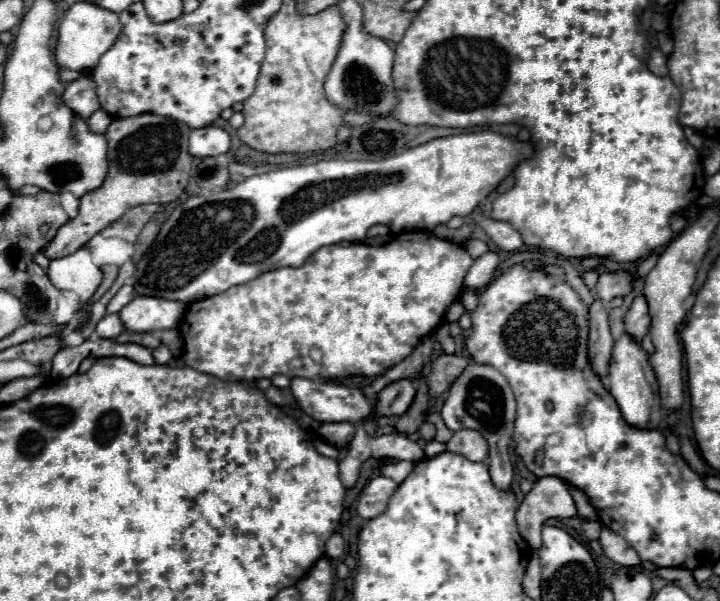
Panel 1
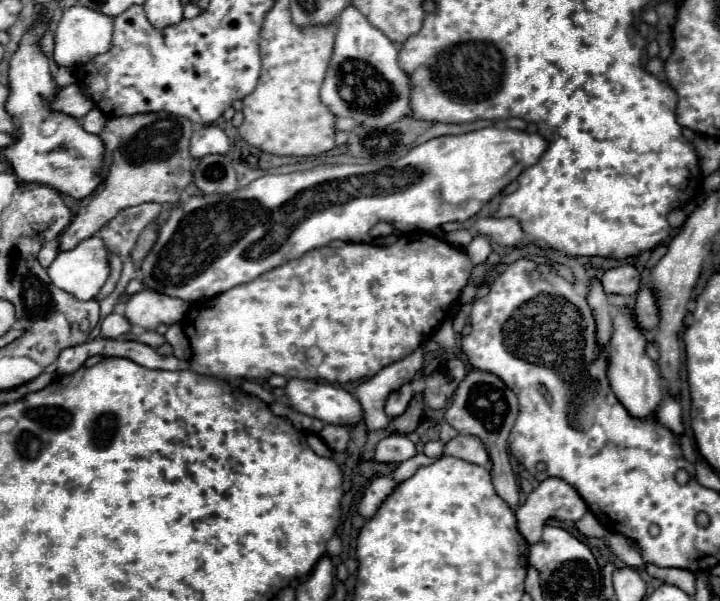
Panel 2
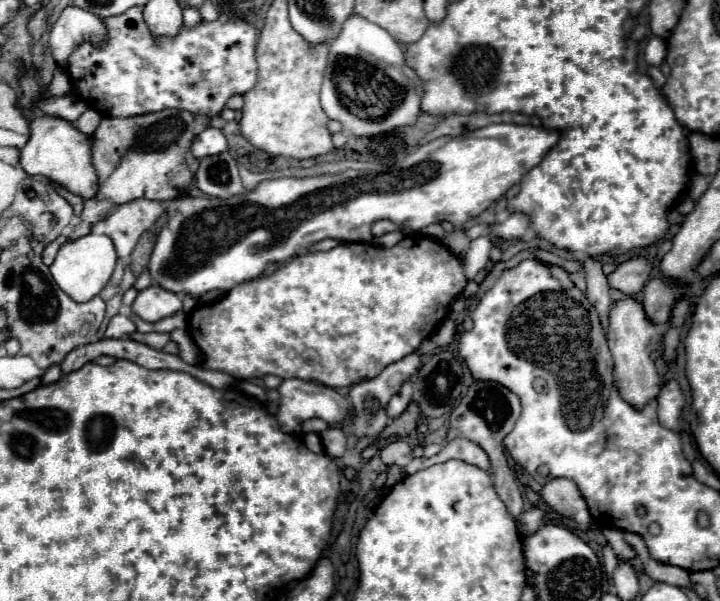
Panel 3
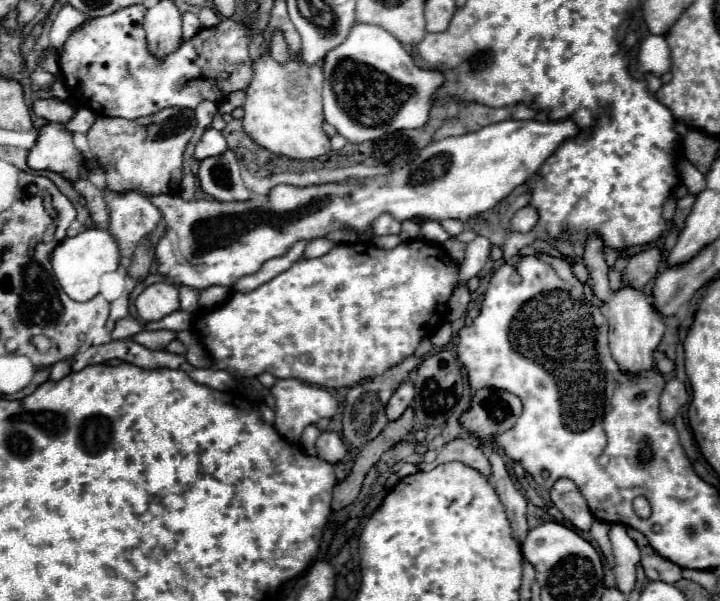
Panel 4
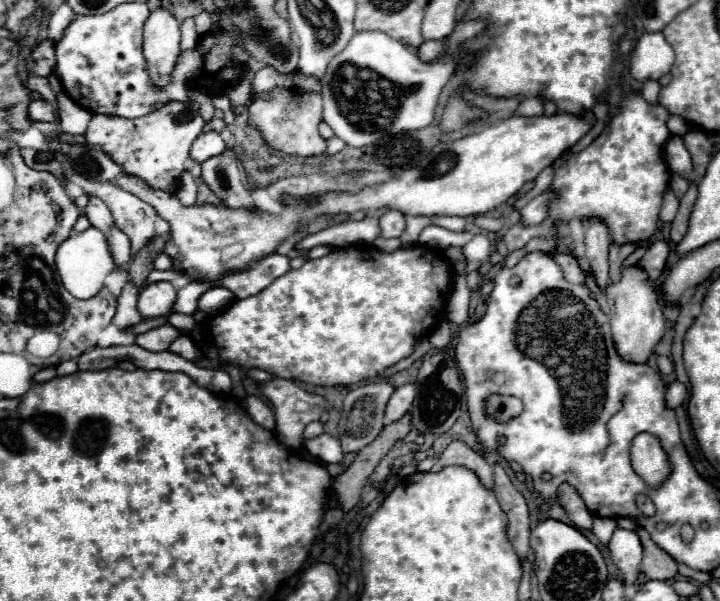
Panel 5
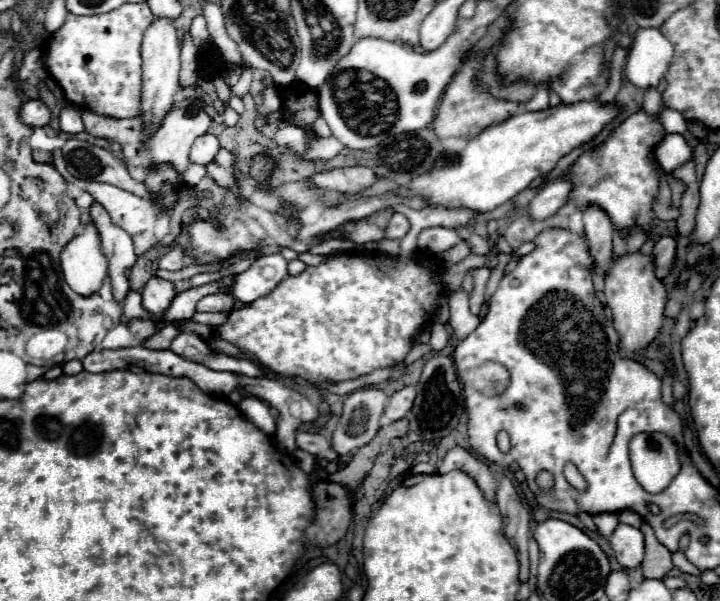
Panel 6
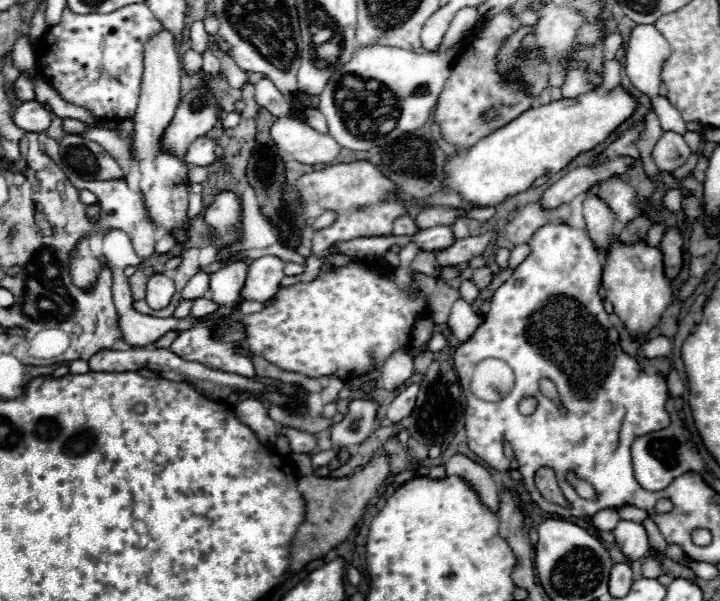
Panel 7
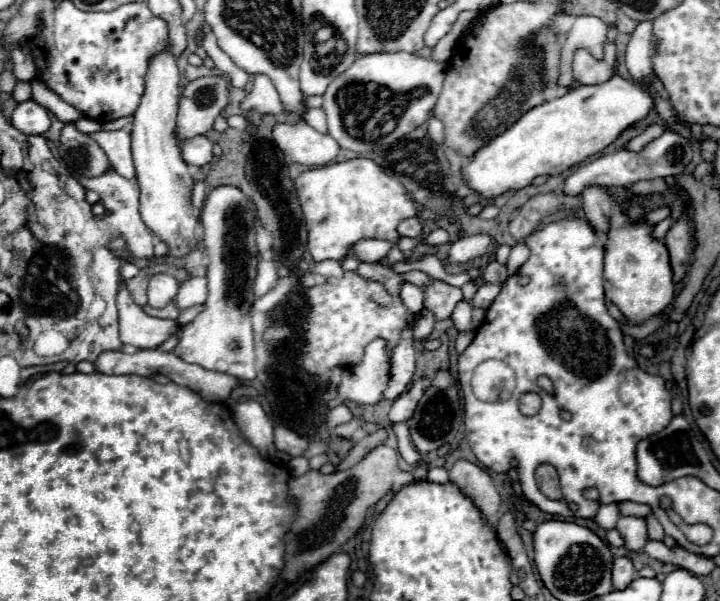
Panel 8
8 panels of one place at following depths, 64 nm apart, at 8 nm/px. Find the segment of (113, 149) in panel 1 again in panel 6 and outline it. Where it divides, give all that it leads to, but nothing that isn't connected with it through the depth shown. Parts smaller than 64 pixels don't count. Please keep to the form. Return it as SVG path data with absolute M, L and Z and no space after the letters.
M186 98L182 102L176 102L174 108L170 110L170 114L166 116L166 120L162 122L162 126L158 128L158 132L142 142L142 124L134 124L134 118L126 118L126 120L118 120L118 118L106 118L100 114L94 114L92 110L80 110L82 114L82 122L86 132L94 134L94 136L104 136L112 142L118 142L122 148L122 158L126 164L134 164L134 166L152 166L152 164L160 164L160 162L170 162L174 164L174 168L180 172L180 176L184 174L184 170L188 168L188 152L192 142L206 134L210 124L212 124L212 116L206 112L204 100L202 98Z

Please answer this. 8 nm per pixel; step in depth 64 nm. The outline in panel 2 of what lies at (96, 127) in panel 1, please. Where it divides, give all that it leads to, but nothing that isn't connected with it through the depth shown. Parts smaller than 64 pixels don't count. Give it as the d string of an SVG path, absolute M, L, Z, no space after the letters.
M92 108L92 110L80 120L80 124L84 126L84 130L88 130L90 134L100 134L102 128L104 128L104 122L106 122L106 116L104 116L98 108Z

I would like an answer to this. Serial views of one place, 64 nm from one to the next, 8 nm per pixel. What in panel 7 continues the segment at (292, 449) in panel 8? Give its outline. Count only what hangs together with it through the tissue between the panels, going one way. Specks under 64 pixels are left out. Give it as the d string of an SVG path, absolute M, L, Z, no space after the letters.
M282 426L282 428L280 428L280 436L286 436L286 440L288 440L288 444L290 444L290 450L296 452L296 454L310 454L310 452L316 448L316 440L314 440L314 436L308 434L308 432Z

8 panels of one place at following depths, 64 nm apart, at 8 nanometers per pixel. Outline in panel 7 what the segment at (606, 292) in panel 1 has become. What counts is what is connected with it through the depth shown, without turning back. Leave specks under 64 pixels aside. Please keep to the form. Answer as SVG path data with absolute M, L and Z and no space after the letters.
M670 228L660 242L660 250L664 254L664 270L670 280L676 278L682 270L682 262L684 262L682 246L684 246L684 238L682 238L680 228Z

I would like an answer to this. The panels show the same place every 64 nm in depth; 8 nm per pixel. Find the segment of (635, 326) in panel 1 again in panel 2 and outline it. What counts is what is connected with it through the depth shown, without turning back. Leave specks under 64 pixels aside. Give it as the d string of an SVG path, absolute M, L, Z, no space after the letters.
M646 286L638 292L638 300L634 306L636 312L636 320L640 324L642 330L656 330L660 324L660 306L658 306L658 298L652 290L652 286Z

